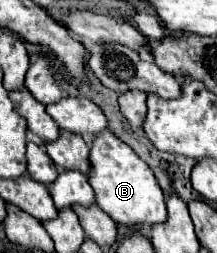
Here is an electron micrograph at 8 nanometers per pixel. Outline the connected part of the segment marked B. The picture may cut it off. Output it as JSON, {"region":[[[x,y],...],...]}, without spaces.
{"region":[[[109,128],[99,132],[93,138],[89,150],[89,184],[95,190],[95,202],[117,222],[123,226],[141,226],[149,222],[151,226],[157,222],[167,220],[165,196],[159,188],[153,172],[149,166],[123,142],[119,140]]]}

